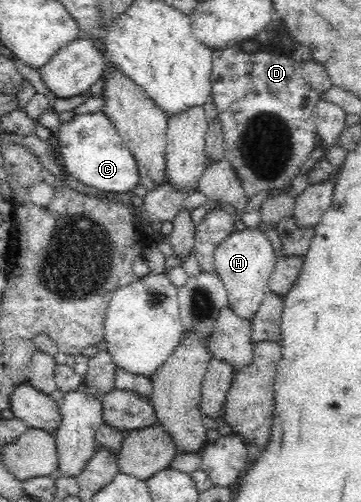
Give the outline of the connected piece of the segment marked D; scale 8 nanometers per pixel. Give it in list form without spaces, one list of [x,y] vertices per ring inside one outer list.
[[[236,43],[214,51],[211,62],[211,95],[218,107],[217,117],[222,121],[224,158],[232,164],[245,197],[256,197],[262,191],[284,190],[291,185],[294,177],[300,175],[302,166],[316,145],[314,109],[321,93],[306,83],[300,64],[290,53],[268,50],[249,53]]]

